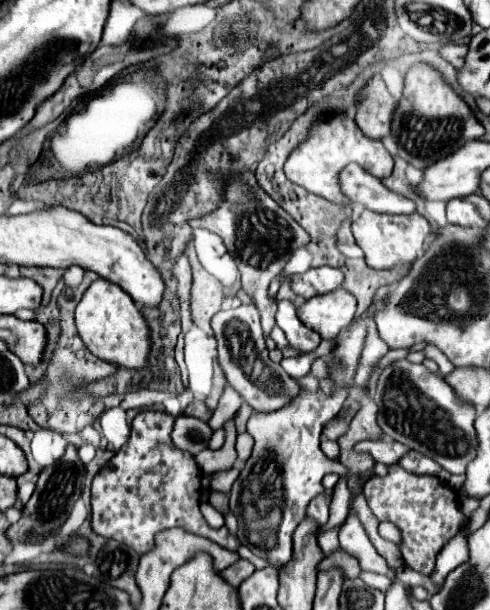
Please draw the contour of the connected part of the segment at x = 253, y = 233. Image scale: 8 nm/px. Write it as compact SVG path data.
M244 170L242 178L230 180L226 186L224 202L208 216L202 216L198 220L190 222L192 228L204 228L214 234L218 234L232 254L240 274L242 274L242 288L244 292L256 302L262 314L262 328L266 338L270 336L272 328L276 326L276 304L268 296L270 282L284 270L288 258L294 250L306 246L310 242L310 236L288 212L284 212L256 182L256 176L252 170Z

